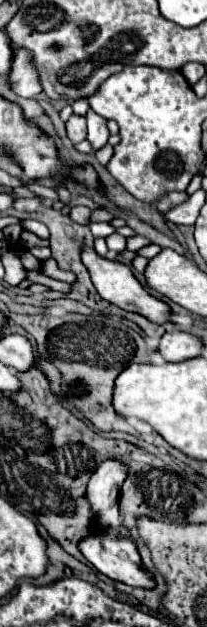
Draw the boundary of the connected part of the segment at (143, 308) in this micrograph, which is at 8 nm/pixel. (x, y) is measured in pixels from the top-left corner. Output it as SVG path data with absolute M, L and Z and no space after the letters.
M85 248L85 252L83 252L81 258L83 258L83 264L87 266L87 270L89 270L89 274L91 274L91 280L93 280L93 284L95 284L95 288L97 288L97 292L101 294L103 300L107 300L107 302L111 302L111 304L115 304L115 306L119 306L119 308L123 308L123 310L137 312L137 314L145 316L147 320L151 320L151 322L155 322L155 324L165 324L165 322L169 322L171 308L169 308L163 300L147 294L147 290L145 290L145 288L139 284L139 280L133 276L133 272L129 270L129 266L125 266L125 264L121 264L121 262L117 262L117 260L101 258L93 248Z

